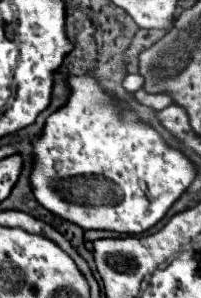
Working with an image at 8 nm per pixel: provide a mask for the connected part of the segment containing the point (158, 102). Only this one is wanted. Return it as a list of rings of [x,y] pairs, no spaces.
[[[138,90],[138,92],[134,94],[134,98],[136,98],[142,106],[148,106],[148,108],[152,108],[152,110],[156,110],[156,112],[160,112],[160,110],[164,110],[166,106],[172,104],[170,96],[166,96],[166,94],[146,94],[144,90]]]

